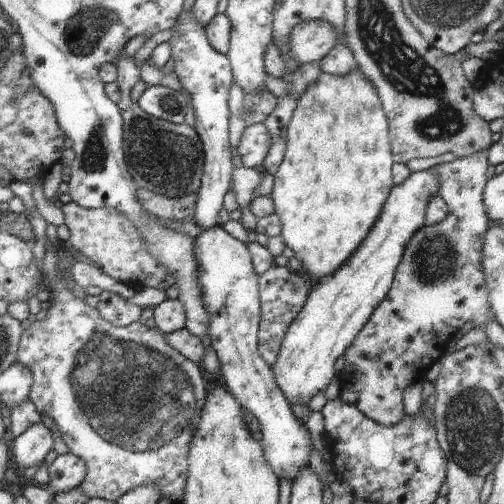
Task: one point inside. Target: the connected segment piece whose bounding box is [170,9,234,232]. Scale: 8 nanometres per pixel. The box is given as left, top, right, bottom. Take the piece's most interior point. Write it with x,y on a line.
207,76

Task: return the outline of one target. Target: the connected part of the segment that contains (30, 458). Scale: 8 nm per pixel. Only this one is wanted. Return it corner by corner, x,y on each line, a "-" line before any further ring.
34,424
12,445
15,468
25,471
32,466
40,466
45,463
52,450
54,450
52,430
46,424

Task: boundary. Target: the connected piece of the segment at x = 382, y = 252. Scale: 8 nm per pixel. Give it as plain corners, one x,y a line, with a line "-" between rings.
430,169
414,172
402,184
394,185
379,220
357,252
348,258
344,266
340,266
338,272
310,287
308,301
284,334
271,369
276,385
288,403
311,402
317,393
326,391
337,376
334,369
336,360
344,356
376,306
388,295
404,248
416,230
425,226
428,200
436,194
438,180

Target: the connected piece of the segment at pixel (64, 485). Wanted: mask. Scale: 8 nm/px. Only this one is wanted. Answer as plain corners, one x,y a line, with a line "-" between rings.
73,453
60,455
49,467
51,481
48,486
56,494
76,491
88,477
87,464

